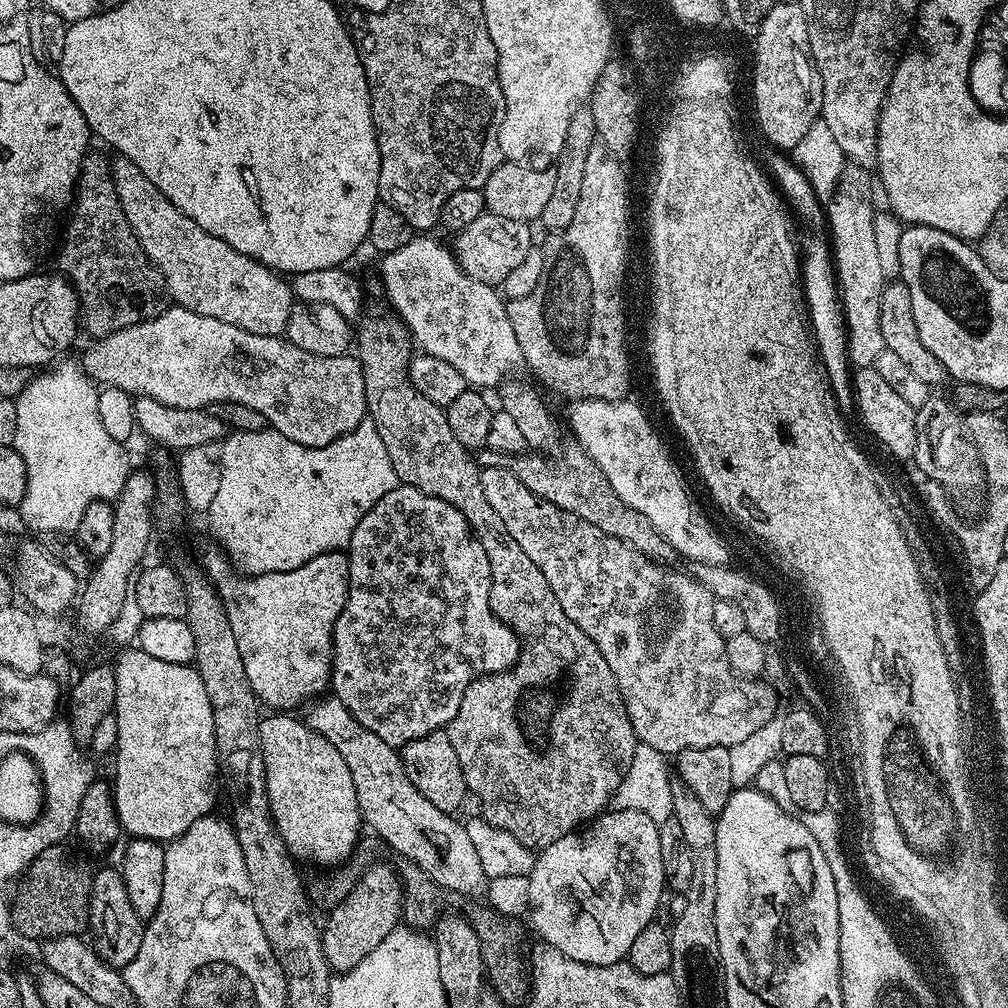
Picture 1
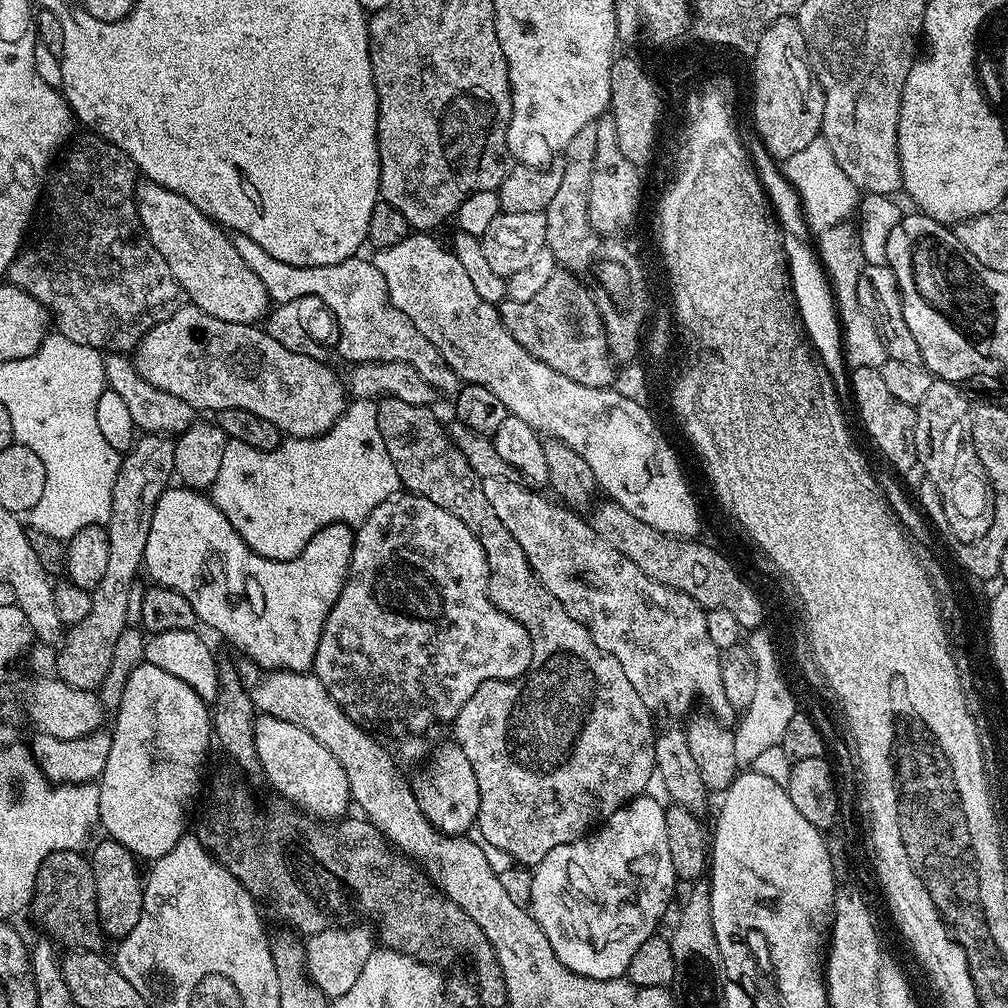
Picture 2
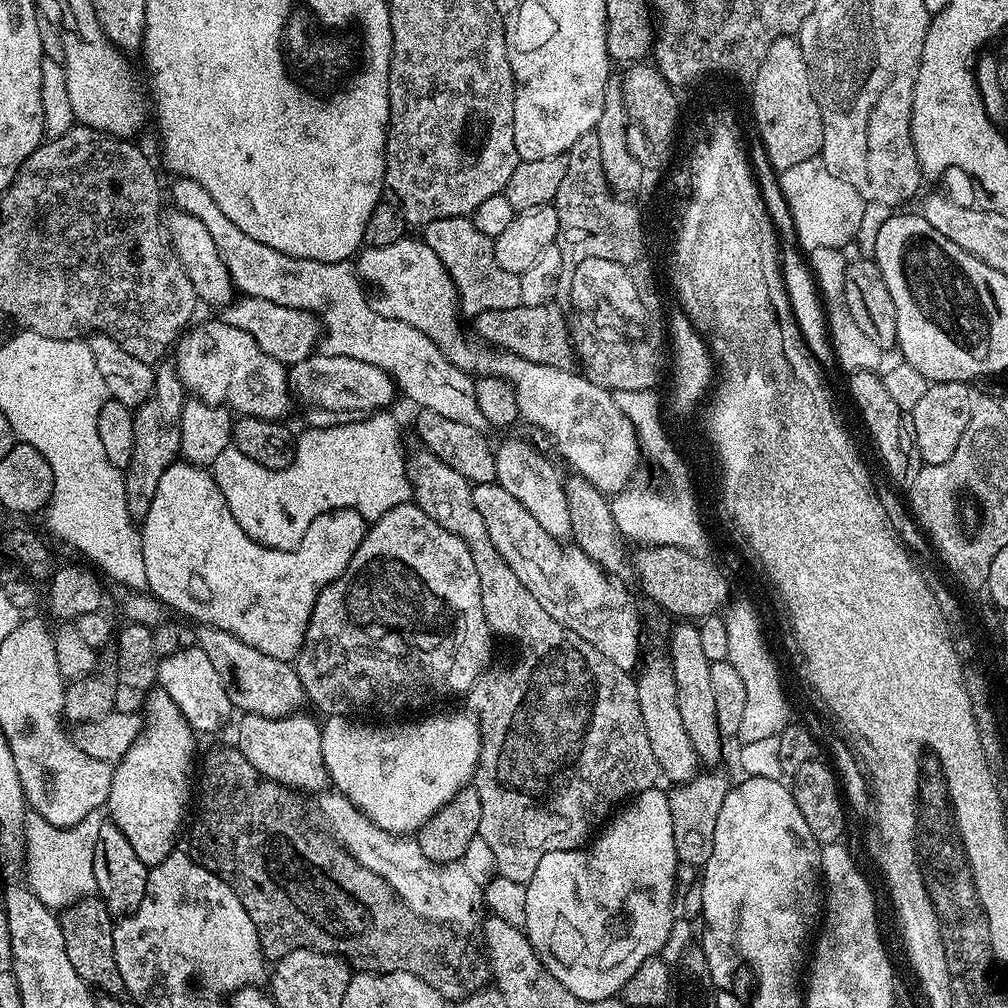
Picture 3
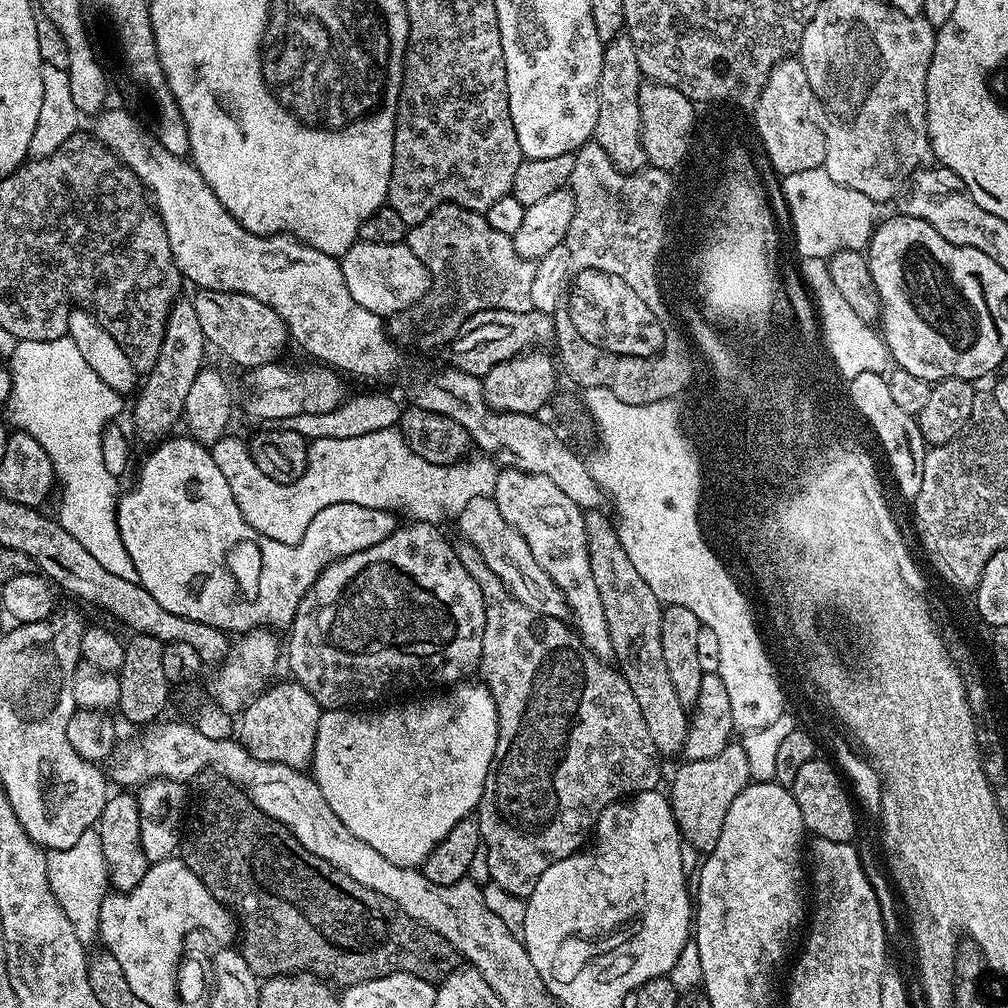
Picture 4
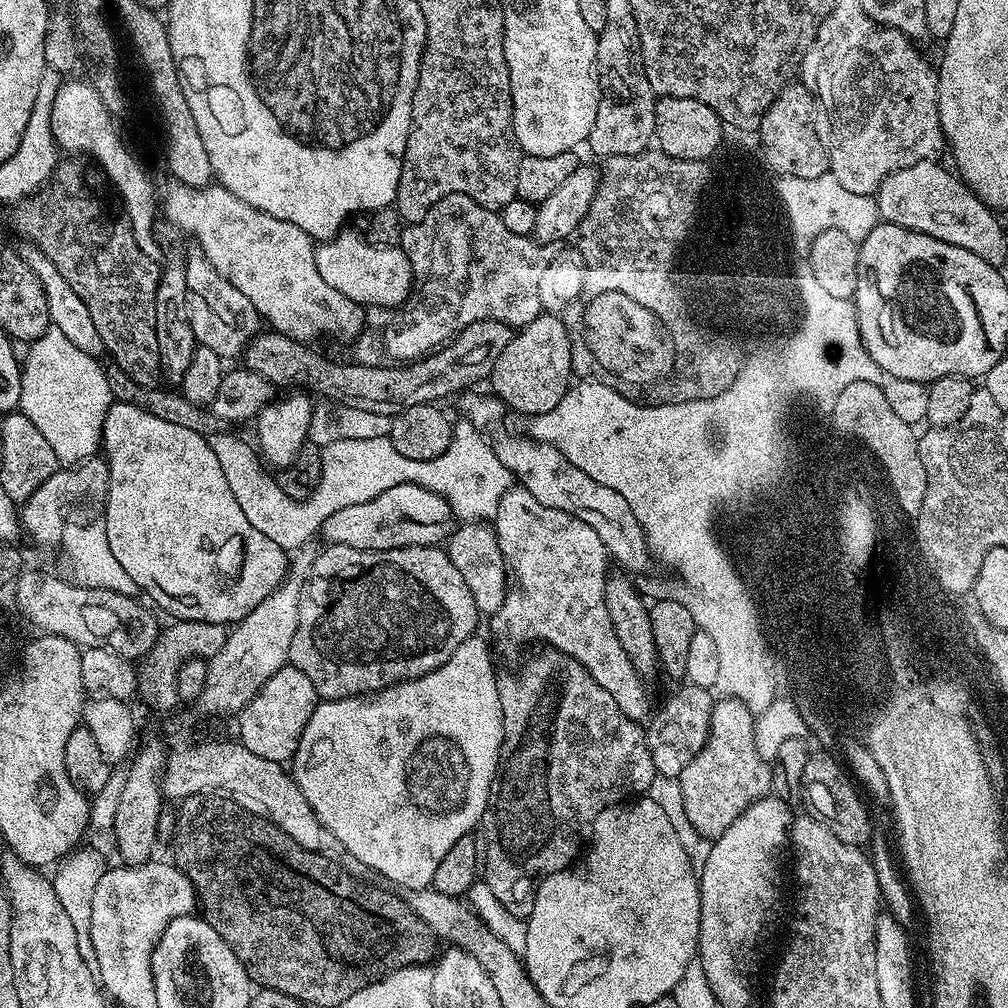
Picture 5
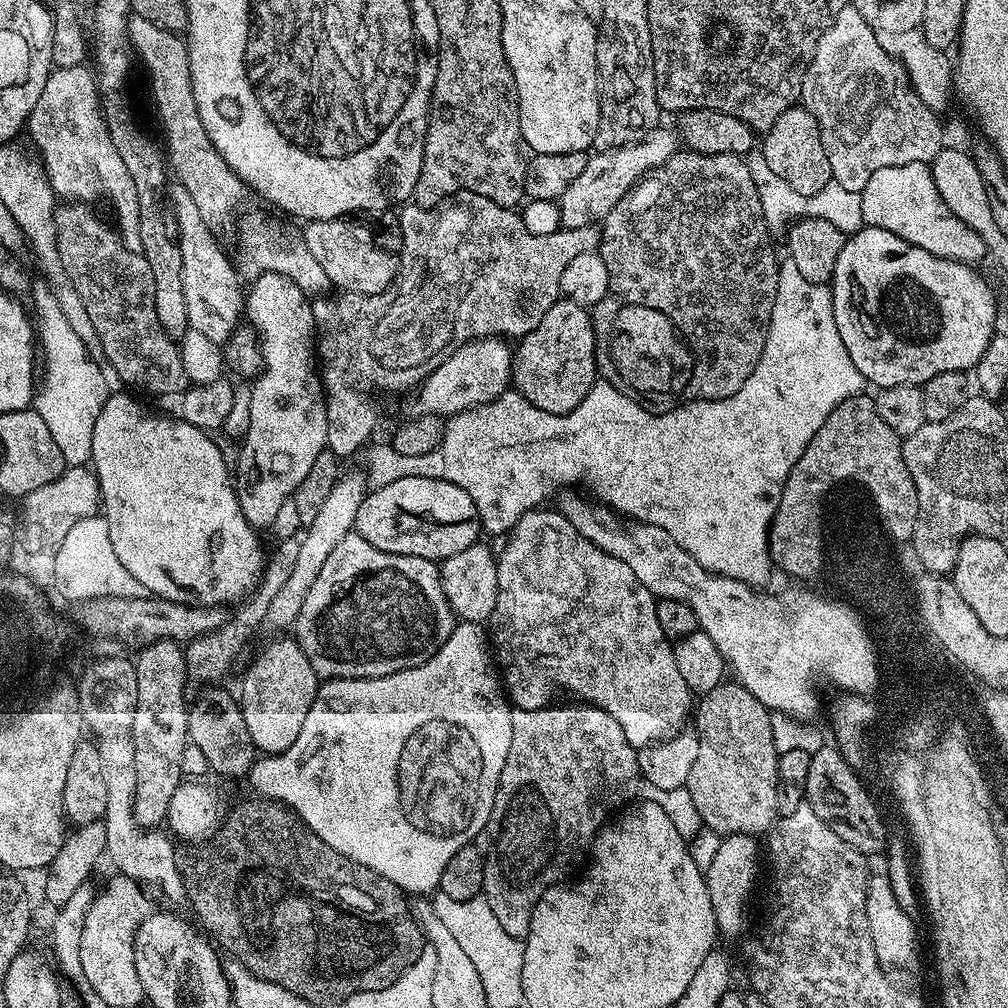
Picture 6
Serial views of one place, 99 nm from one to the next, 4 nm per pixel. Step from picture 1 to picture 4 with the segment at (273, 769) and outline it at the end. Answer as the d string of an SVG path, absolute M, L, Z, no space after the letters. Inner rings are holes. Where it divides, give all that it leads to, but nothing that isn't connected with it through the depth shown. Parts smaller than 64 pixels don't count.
M291 678L285 680L285 684L265 687L239 713L238 739L251 756L262 762L278 762L282 766L304 770L312 763L314 738L322 709L310 690Z

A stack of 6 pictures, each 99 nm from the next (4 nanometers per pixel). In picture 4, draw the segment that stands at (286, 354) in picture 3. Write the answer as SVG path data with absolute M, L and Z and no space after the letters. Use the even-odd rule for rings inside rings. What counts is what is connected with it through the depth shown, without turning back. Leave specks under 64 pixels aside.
M200 290L191 297L192 305L202 325L202 334L228 360L233 360L240 370L257 368L281 359L280 351L290 344L288 327L269 304L258 302L237 292L210 292Z

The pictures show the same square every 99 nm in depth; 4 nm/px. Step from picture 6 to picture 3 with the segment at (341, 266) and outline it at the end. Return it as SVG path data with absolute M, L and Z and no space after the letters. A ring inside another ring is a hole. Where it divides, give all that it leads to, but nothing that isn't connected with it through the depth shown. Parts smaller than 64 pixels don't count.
M405 238L394 242L394 246L382 246L381 248L370 248L365 247L363 251L359 253L358 261L358 272L365 281L373 280L376 283L376 288L380 293L374 296L374 307L378 314L382 314L386 318L394 318L395 320L401 320L406 322L410 326L414 326L418 330L422 330L422 334L426 334L433 340L434 343L440 347L442 354L446 354L446 358L450 358L450 362L454 362L454 366L458 366L462 371L475 374L477 377L482 376L502 376L507 380L509 386L514 390L516 395L516 401L518 402L518 410L520 411L520 420L523 423L533 424L536 428L541 428L550 439L556 440L556 448L558 451L564 455L564 460L566 463L572 467L571 471L573 473L585 476L592 485L594 485L597 490L605 494L615 494L617 492L623 492L625 488L629 487L630 480L628 476L632 476L636 472L636 467L639 466L640 460L642 461L642 449L640 446L640 439L636 437L636 428L630 422L630 418L623 412L618 405L616 405L616 396L609 392L608 389L598 386L594 382L590 382L587 376L581 374L579 371L568 372L567 367L556 368L553 364L535 364L530 362L526 358L522 358L518 354L513 352L505 352L503 348L498 348L495 346L489 346L487 343L481 342L479 339L471 338L468 340L468 336L464 333L464 328L460 325L460 319L462 319L462 313L460 311L460 295L456 293L456 287L454 282L450 278L450 274L446 270L446 266L442 264L438 258L438 254L434 254L434 250L430 250L430 246L424 243L423 239L416 238L416 240L411 240L411 238Z

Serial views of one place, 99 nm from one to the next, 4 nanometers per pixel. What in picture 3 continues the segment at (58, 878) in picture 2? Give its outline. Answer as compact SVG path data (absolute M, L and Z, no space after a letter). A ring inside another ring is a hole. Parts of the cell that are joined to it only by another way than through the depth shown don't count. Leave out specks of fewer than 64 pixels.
M98 896L79 900L71 907L63 909L58 919L62 926L62 936L65 939L66 954L69 955L69 961L73 963L78 976L89 987L98 988L97 991L103 995L115 997L123 995L125 983L118 970L117 959L114 958L115 921L106 910L103 900Z

